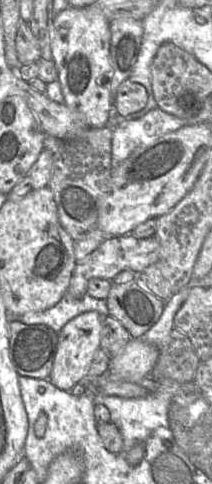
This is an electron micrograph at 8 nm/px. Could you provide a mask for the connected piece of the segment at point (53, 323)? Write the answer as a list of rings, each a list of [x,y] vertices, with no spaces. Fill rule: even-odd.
[[[88,293],[79,299],[65,294],[53,307],[40,312],[28,312],[17,319],[26,324],[43,324],[59,333],[69,320],[87,311],[96,311],[102,317],[109,314],[105,300],[93,298]]]

